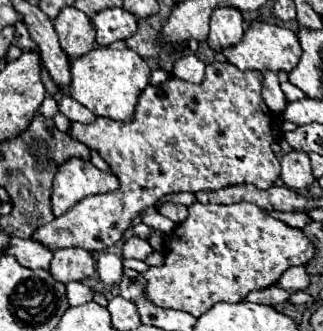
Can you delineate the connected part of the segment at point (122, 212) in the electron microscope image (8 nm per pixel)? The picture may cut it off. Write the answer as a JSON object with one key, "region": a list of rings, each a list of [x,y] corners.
{"region":[[[212,62],[208,64],[206,78],[200,84],[190,84],[170,76],[160,86],[146,86],[146,90],[140,94],[132,122],[116,122],[112,118],[96,118],[92,124],[72,122],[70,136],[100,152],[112,172],[118,174],[120,188],[112,194],[96,194],[84,198],[66,214],[54,218],[50,224],[40,226],[32,238],[50,250],[80,246],[88,252],[100,252],[116,244],[132,220],[138,218],[144,210],[156,206],[156,202],[166,194],[218,190],[232,184],[254,184],[258,188],[270,188],[280,178],[280,162],[270,148],[274,140],[272,112],[260,96],[260,86],[262,72],[240,72],[228,62]]]}

